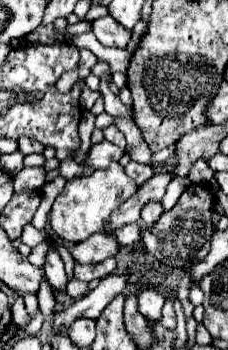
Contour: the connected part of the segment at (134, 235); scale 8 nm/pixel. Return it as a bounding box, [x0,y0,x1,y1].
[116,223,140,245]

